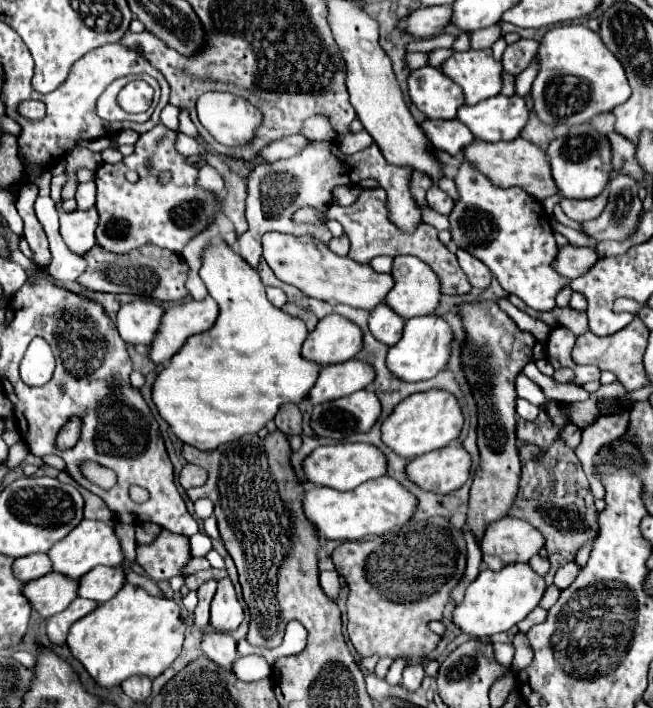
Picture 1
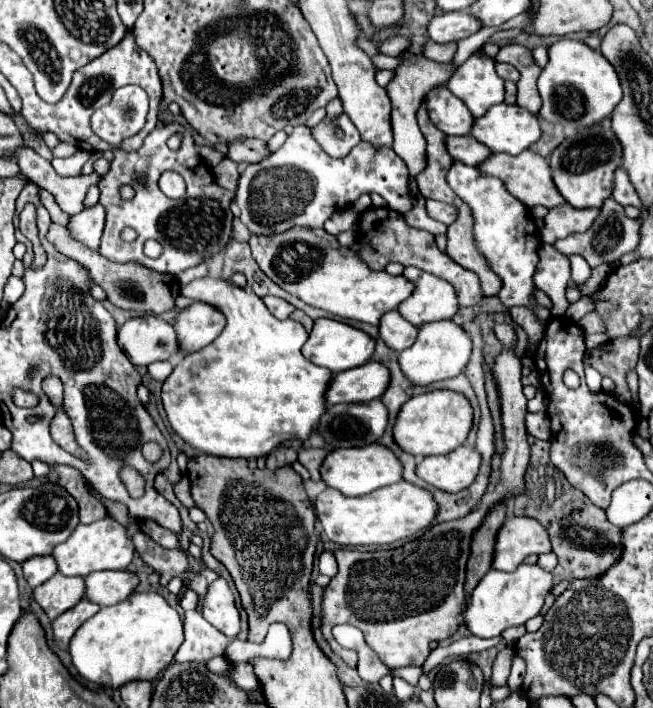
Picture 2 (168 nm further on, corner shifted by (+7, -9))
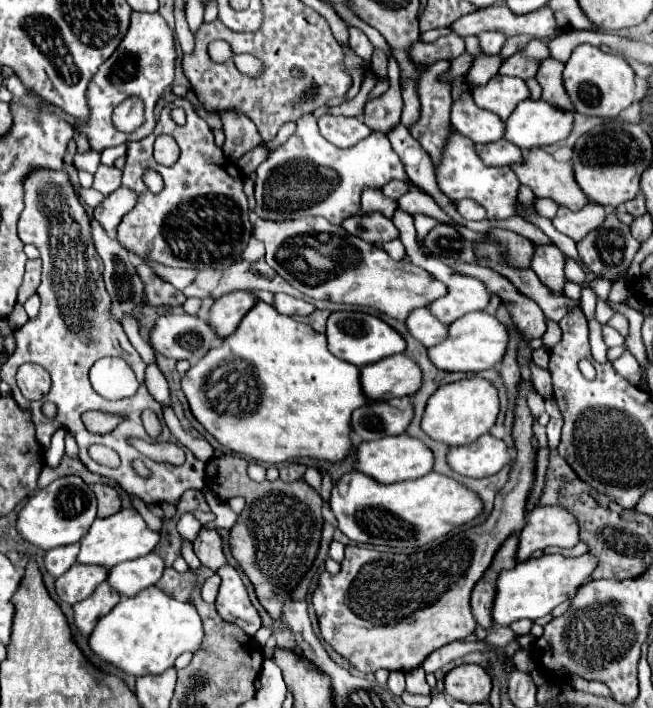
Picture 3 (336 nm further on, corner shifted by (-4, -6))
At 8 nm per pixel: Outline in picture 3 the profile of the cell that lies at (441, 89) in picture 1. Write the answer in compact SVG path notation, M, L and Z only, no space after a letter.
M464 91L462 97L452 105L450 121L474 143L494 143L504 139L504 121L494 113L476 109L470 91Z

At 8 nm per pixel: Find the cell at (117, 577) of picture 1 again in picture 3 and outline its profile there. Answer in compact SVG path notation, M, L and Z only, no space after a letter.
M148 553L140 559L132 559L120 565L114 565L108 575L108 583L120 595L136 595L138 591L158 583L164 571L164 561L156 553Z

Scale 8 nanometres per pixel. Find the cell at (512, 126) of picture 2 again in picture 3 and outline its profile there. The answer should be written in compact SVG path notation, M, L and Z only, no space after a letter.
M528 99L522 101L506 121L506 139L522 151L530 151L568 139L572 129L572 111L562 111L544 99Z

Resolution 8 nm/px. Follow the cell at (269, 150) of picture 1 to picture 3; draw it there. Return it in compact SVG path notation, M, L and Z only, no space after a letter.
M220 111L220 119L224 125L224 133L226 133L226 141L224 141L222 149L230 161L240 159L244 153L248 153L256 145L260 145L262 137L260 137L256 125L244 113Z

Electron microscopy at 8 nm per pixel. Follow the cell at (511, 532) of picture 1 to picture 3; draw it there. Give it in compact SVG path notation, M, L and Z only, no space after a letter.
M536 507L528 513L528 523L520 533L518 561L526 561L534 551L542 551L550 545L574 547L580 541L580 527L576 517L560 507Z

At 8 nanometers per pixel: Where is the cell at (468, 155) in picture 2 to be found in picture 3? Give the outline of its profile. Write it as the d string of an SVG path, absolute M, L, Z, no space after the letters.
M498 141L492 145L476 145L476 151L480 153L482 161L486 165L514 165L514 163L524 163L524 153L520 147L512 145L510 141Z

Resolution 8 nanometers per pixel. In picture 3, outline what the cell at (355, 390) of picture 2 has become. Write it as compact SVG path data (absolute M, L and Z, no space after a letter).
M390 355L362 367L360 381L366 397L372 401L412 397L422 385L422 371L410 357Z

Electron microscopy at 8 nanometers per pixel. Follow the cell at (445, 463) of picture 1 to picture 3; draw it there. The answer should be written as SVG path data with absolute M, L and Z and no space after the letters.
M486 433L472 445L450 447L448 463L460 475L480 479L496 475L506 463L510 463L510 455L502 439L496 439Z

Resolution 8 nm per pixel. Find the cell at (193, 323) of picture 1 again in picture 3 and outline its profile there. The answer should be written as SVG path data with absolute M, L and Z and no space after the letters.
M232 291L216 299L210 309L210 325L220 333L220 337L228 337L236 331L242 317L256 305L258 297L250 291Z

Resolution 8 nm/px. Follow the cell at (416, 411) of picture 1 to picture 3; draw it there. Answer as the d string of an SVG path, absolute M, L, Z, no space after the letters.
M464 377L460 381L442 385L430 399L424 411L422 429L436 441L446 445L468 445L480 435L488 433L498 417L500 401L496 387L482 377Z

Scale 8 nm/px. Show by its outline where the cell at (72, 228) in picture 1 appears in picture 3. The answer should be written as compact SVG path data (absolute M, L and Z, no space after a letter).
M118 187L94 209L94 217L108 233L112 233L120 225L122 217L134 209L134 205L136 205L136 193L132 193L132 189L128 187Z

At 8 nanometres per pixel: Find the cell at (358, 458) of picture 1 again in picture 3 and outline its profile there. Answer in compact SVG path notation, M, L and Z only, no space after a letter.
M396 435L396 437L382 437L376 441L360 443L358 447L358 461L356 469L374 477L380 483L392 483L392 481L406 481L406 479L418 479L430 473L434 467L434 453L426 447L424 441L416 437Z

